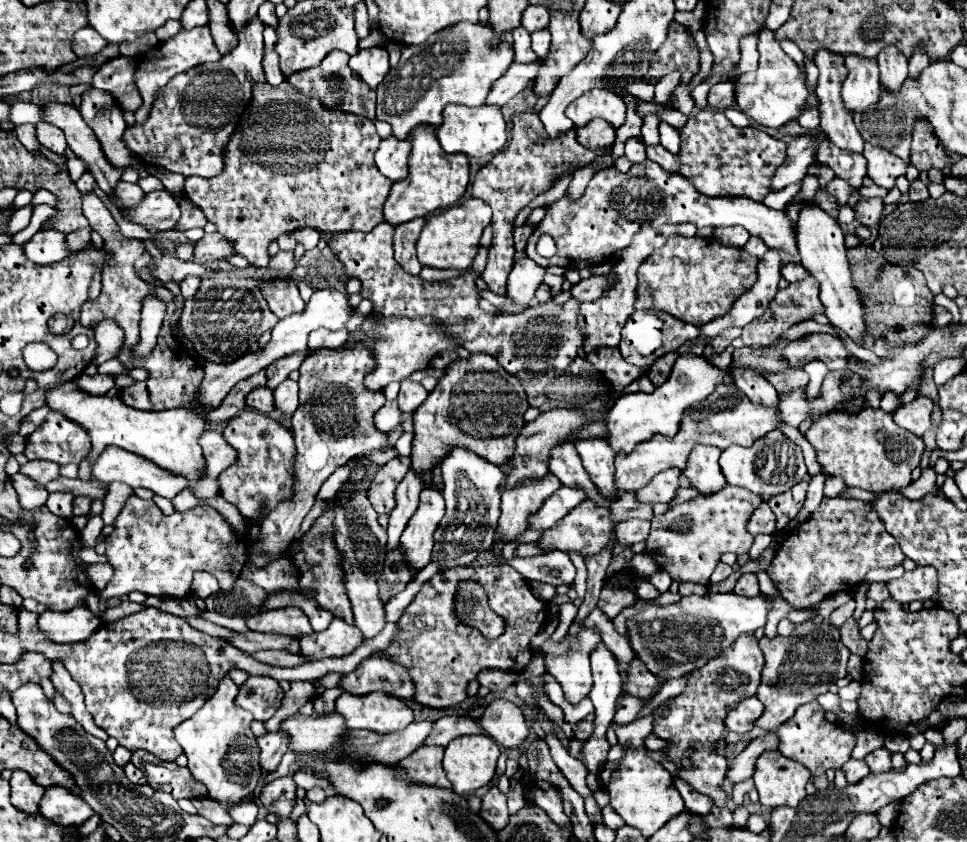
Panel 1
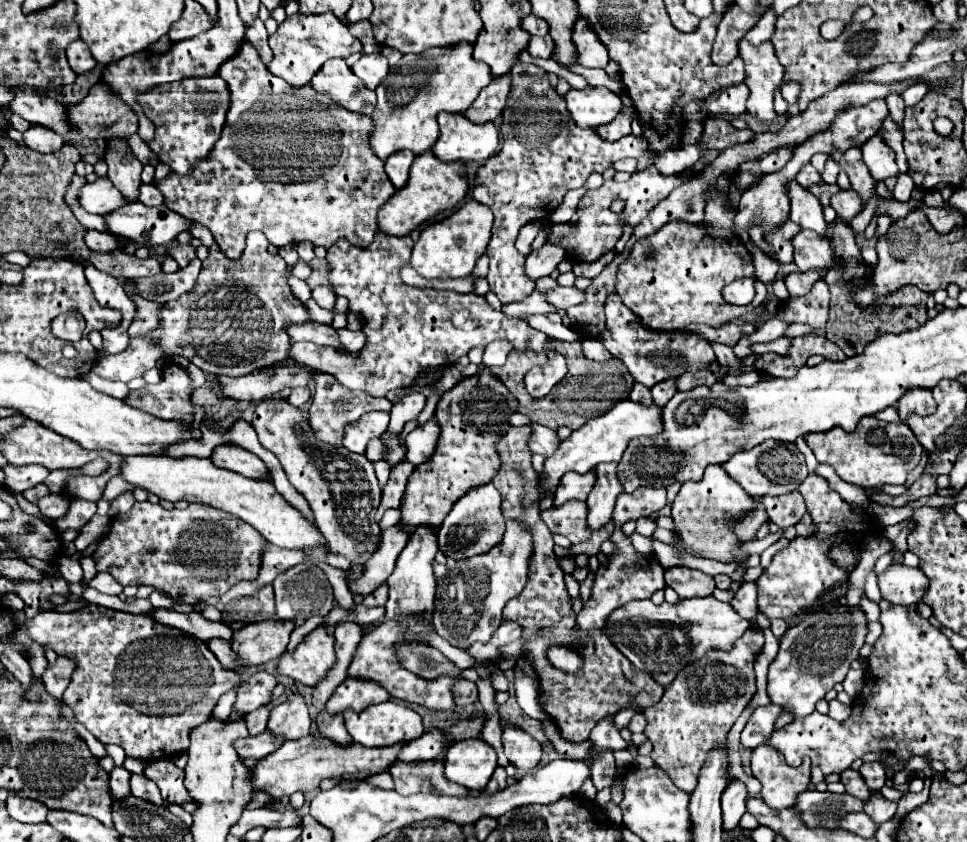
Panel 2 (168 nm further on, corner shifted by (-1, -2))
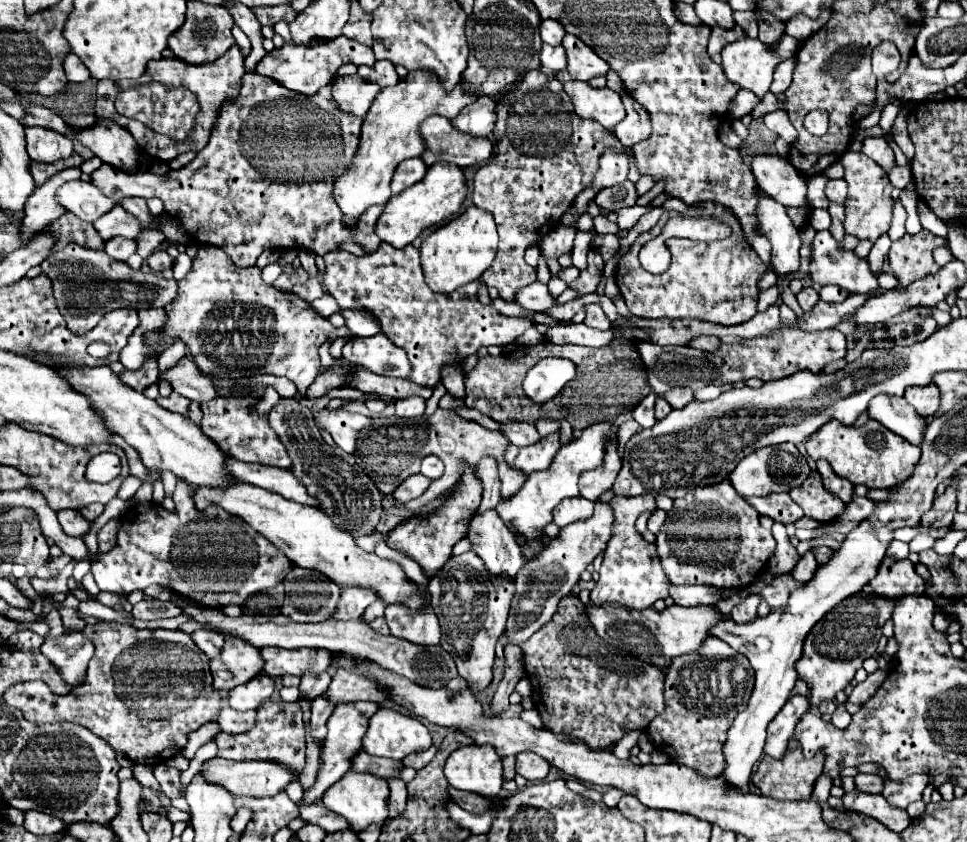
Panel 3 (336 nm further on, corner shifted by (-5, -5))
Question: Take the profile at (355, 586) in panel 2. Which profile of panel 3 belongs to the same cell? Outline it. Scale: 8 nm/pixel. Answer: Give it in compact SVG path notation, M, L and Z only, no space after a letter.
M343 588L341 598L337 602L337 610L333 612L333 618L335 620L357 620L375 598L377 594L367 588Z

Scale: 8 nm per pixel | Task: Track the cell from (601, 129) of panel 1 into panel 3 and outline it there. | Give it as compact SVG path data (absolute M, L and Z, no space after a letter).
M623 92L622 102L625 107L626 116L615 126L615 136L625 148L635 146L641 140L647 140L651 134L651 124L649 124L649 114L643 106L639 106L633 97Z

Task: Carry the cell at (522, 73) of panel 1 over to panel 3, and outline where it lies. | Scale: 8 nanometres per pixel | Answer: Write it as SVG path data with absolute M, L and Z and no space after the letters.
M479 96L473 104L465 106L457 118L453 118L453 126L471 136L489 136L495 128L497 102L491 96Z

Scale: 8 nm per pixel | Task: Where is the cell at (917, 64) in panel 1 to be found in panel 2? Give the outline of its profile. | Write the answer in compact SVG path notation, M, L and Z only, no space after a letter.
M913 85L913 87L905 89L905 93L903 93L901 97L903 97L903 103L905 103L907 107L911 107L911 105L915 105L917 101L921 101L921 99L925 97L925 93L927 93L927 85Z

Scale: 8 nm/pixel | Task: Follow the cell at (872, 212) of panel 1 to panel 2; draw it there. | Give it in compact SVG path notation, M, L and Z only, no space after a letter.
M839 189L833 197L831 197L831 207L837 211L837 215L845 217L845 221L851 221L855 215L861 213L863 209L863 201L861 197L857 197L857 193L853 193L851 189Z

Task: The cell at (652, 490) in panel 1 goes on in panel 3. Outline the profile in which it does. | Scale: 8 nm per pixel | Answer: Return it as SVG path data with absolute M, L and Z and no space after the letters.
M615 496L611 502L615 512L615 524L611 540L607 542L603 564L599 570L599 580L595 588L591 590L591 602L589 604L607 604L617 602L627 608L643 610L653 606L655 600L669 596L669 578L665 576L661 568L661 560L657 556L657 550L653 544L645 542L643 536L635 530L635 520L643 512L657 510L655 496Z

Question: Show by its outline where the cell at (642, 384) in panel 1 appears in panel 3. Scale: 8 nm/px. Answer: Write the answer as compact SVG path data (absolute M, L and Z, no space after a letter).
M649 394L633 408L633 418L639 422L641 428L651 428L655 424L655 416L653 416L655 398L657 398L655 394Z

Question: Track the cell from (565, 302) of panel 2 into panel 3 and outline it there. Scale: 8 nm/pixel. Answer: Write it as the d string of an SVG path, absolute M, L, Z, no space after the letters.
M533 282L533 284L525 286L521 292L517 292L515 300L517 300L517 304L521 304L533 312L547 312L549 308L553 308L557 304L557 300L549 294L547 284L543 284L543 282Z

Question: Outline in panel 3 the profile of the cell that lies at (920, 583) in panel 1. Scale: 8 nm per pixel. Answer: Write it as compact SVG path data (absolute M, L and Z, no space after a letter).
M885 558L877 576L869 582L877 596L897 600L903 596L921 596L925 592L925 580L915 572L915 566L905 558Z

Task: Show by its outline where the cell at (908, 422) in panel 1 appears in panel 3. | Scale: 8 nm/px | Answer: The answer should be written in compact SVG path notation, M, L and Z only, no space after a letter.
M935 384L907 388L903 398L905 398L921 416L933 416L933 414L939 410L939 404L941 404L939 388L937 388Z

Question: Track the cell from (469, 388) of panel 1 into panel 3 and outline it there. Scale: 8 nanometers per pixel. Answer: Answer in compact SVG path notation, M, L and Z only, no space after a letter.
M465 464L459 484L455 484L453 492L445 498L445 504L441 504L437 512L431 512L431 516L417 516L417 518L409 518L401 522L393 532L389 532L387 546L413 558L417 564L421 564L425 574L435 576L451 558L451 550L455 542L459 542L465 536L469 520L481 504L481 496L483 496L483 484L477 476L477 466Z

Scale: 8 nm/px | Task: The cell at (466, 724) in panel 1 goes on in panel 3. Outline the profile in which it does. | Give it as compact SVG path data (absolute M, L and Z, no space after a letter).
M431 746L431 748L425 750L425 752L417 752L417 754L413 754L413 756L405 756L403 764L405 764L405 766L411 766L411 768L415 768L415 770L421 770L421 768L435 756L435 752L437 752L437 748Z

